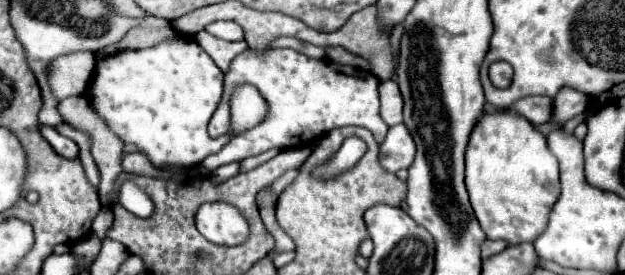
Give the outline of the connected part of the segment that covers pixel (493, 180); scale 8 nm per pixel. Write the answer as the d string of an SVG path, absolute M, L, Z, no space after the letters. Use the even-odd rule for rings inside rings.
M513 109L483 113L483 117L475 123L471 131L465 161L465 185L469 191L473 211L485 235L489 239L503 239L509 245L521 241L533 243L543 233L543 227L549 219L549 211L559 197L559 169L555 155L547 149L547 137L539 133L531 121L521 117L519 113L515 115Z

